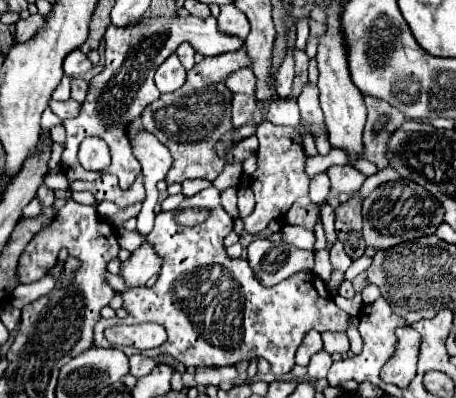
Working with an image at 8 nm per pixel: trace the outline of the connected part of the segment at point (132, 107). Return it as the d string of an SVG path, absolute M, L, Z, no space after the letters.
M186 16L186 18L144 18L144 22L138 22L130 28L116 28L108 26L104 42L106 42L106 66L104 70L94 76L88 88L88 96L82 104L82 112L78 118L64 120L66 128L66 148L62 152L62 170L68 181L94 181L102 172L84 170L78 164L76 152L86 136L100 136L112 152L112 164L107 168L108 174L118 176L120 188L128 190L136 176L140 174L140 164L132 156L130 138L126 134L126 126L142 116L144 108L152 104L160 92L154 84L154 72L156 68L182 44L190 42L196 52L202 56L218 56L224 52L236 52L244 46L244 40L238 36L230 36L218 30L216 18L198 18L198 16Z

